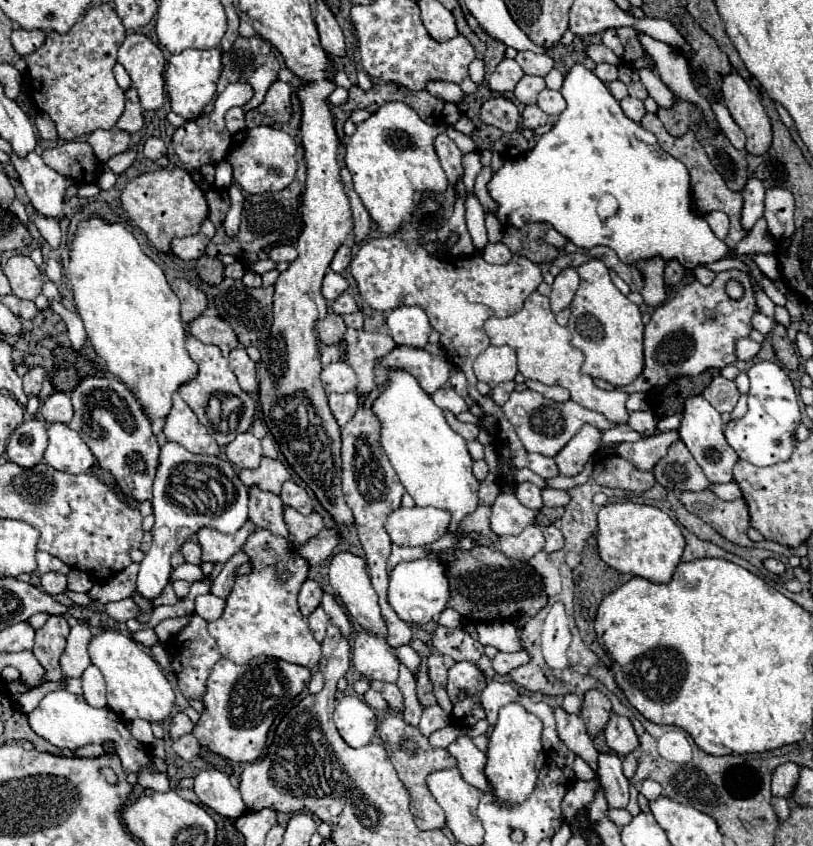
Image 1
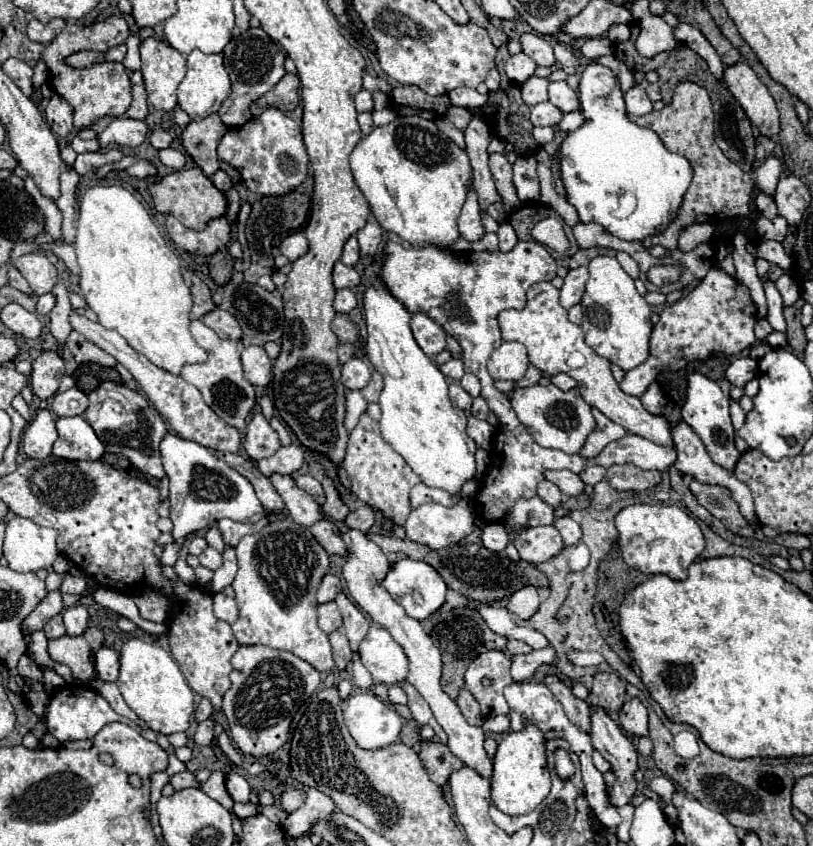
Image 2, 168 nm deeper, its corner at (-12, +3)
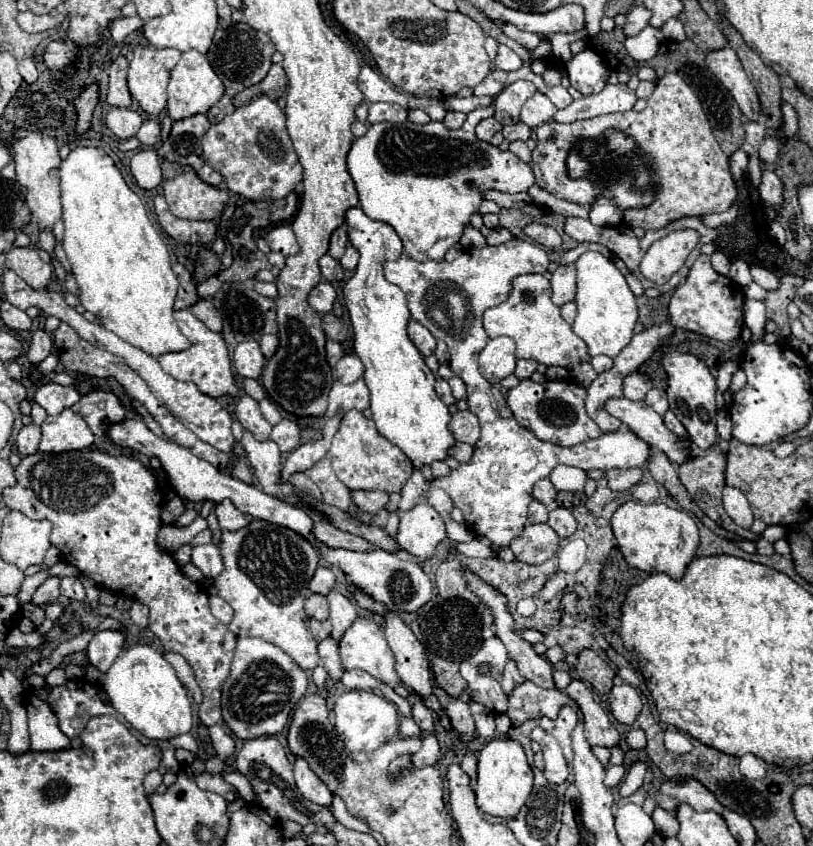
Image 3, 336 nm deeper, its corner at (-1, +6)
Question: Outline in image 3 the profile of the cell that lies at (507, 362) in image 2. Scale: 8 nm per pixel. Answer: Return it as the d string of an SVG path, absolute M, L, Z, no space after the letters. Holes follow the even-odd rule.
M495 337L479 353L481 375L491 383L509 377L515 371L515 361L515 341L511 337Z

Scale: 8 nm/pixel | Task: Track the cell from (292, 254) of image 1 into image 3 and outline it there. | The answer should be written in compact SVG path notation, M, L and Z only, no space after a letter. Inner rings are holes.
M283 223L283 225L273 227L273 229L267 233L265 241L267 241L267 245L271 247L271 251L277 251L277 253L281 253L281 255L285 255L285 257L295 255L295 253L299 251L299 243L297 243L295 233L293 233L293 229L291 229L289 223Z

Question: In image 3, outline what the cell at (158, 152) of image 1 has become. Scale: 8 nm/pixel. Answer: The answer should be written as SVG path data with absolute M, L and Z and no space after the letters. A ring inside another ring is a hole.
M149 119L149 121L145 121L145 123L141 125L141 129L139 129L139 133L137 133L137 139L141 141L143 147L155 147L157 141L159 141L159 135L161 135L161 125L159 125L159 121Z

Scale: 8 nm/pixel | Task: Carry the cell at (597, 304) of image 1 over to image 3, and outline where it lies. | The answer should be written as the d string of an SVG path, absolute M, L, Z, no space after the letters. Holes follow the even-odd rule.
M587 251L577 263L577 317L573 323L573 331L587 343L589 355L607 355L615 357L633 337L633 327L637 323L637 303L631 293L625 277L615 267L615 263L601 253Z

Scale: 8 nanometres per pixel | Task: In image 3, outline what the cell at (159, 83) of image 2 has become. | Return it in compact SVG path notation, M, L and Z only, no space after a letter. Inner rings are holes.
M139 45L129 63L129 91L149 115L159 115L167 105L169 73L177 65L181 51Z

